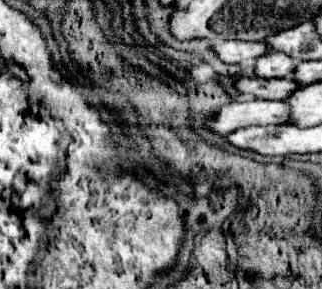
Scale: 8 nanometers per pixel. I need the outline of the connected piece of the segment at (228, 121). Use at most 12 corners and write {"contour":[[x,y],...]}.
{"contour":[[284,101],[228,103],[206,123],[216,135],[288,123]]}

